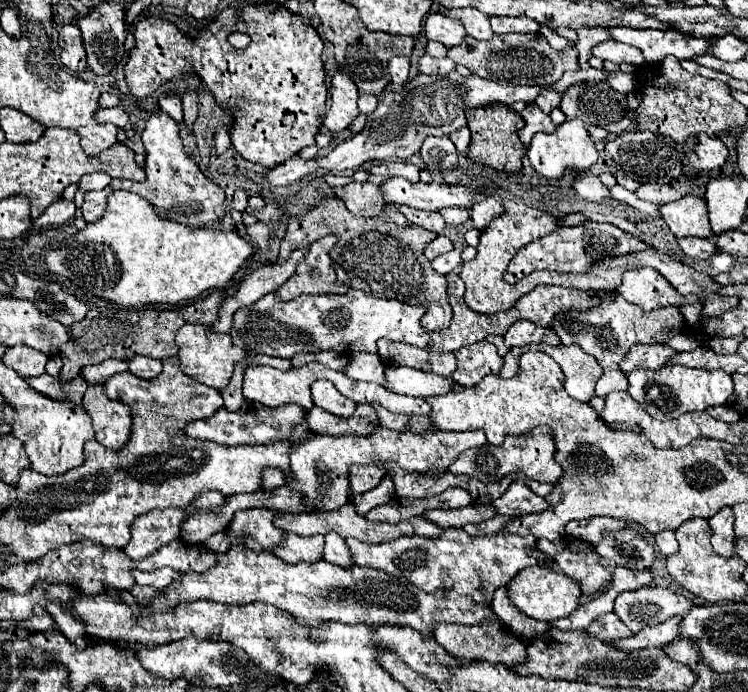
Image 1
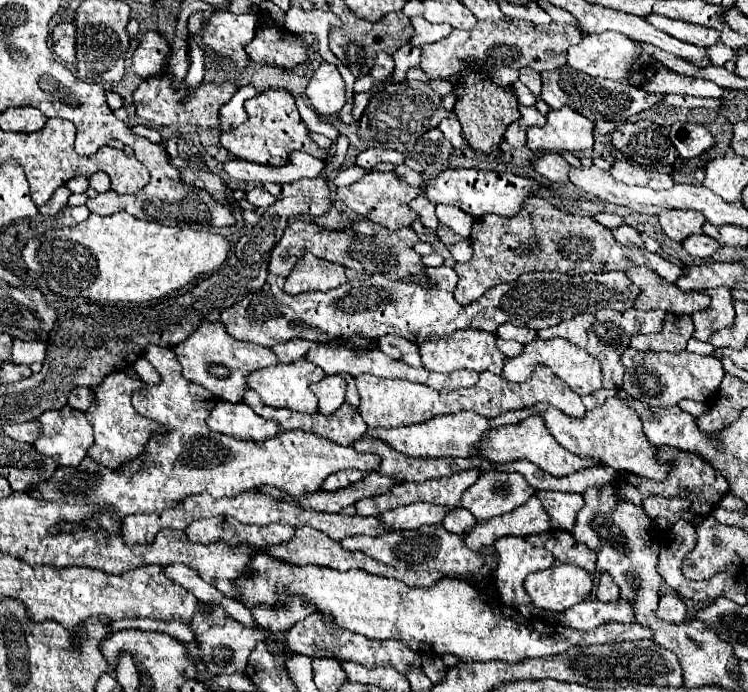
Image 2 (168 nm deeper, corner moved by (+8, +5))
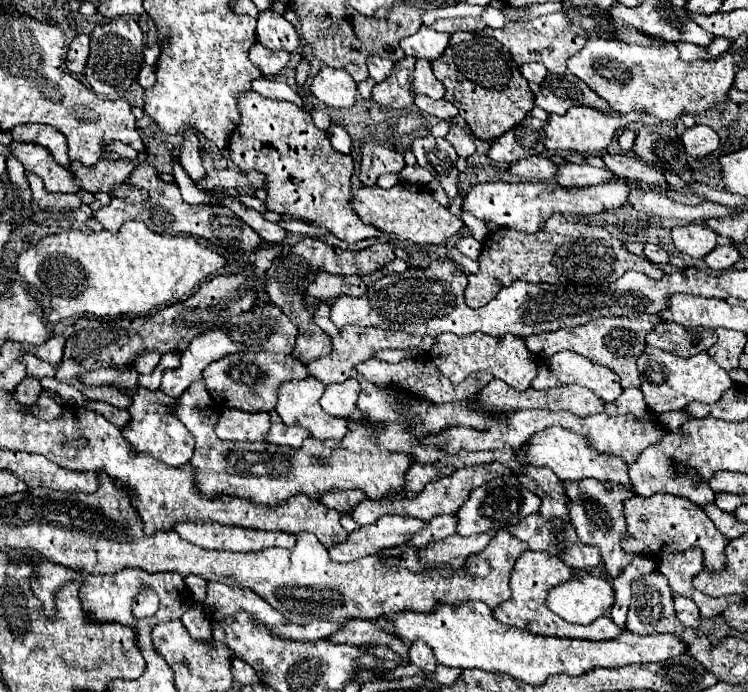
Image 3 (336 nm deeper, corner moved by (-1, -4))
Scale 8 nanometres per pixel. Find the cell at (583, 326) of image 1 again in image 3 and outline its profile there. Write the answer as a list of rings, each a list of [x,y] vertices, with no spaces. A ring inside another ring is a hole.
[[[634,314],[634,316],[614,316],[614,318],[600,318],[586,322],[582,326],[570,330],[556,330],[556,332],[540,332],[526,338],[528,350],[538,358],[550,358],[556,352],[572,350],[594,364],[606,366],[620,376],[622,388],[640,388],[640,376],[636,370],[636,360],[644,350],[646,334],[652,332],[654,324],[658,324],[660,316],[656,314]]]

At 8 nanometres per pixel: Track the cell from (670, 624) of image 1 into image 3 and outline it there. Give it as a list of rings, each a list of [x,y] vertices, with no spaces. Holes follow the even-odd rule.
[[[676,596],[674,598],[674,606],[676,606],[676,616],[684,626],[688,626],[688,628],[698,628],[700,626],[698,606],[690,598]]]

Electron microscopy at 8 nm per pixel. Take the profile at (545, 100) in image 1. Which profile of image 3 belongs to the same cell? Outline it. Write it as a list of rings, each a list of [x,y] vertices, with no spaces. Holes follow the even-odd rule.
[[[538,62],[522,64],[520,70],[522,70],[522,74],[524,74],[524,78],[526,78],[528,82],[536,82],[536,84],[542,84],[542,80],[544,80],[544,76],[546,76],[546,68],[544,68],[542,64],[538,64]]]

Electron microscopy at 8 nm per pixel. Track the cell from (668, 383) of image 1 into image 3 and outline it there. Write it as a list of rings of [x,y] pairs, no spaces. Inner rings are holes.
[[[646,346],[644,352],[638,356],[638,372],[642,380],[640,390],[644,394],[648,408],[654,414],[662,414],[666,410],[682,410],[692,400],[712,404],[722,396],[724,390],[732,386],[732,378],[728,376],[728,372],[718,362],[714,362],[706,352],[690,358],[680,358],[672,352]]]

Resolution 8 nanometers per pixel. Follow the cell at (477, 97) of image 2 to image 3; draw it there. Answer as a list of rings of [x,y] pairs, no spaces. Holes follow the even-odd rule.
[[[472,32],[452,34],[444,54],[432,62],[432,70],[446,88],[444,98],[460,110],[472,134],[480,140],[492,140],[506,128],[514,128],[534,108],[534,94],[518,64],[494,38]]]

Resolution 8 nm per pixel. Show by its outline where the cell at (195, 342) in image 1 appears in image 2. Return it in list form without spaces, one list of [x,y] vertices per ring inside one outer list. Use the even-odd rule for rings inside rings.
[[[203,321],[183,343],[179,343],[175,349],[177,361],[183,367],[183,375],[185,379],[203,385],[205,389],[209,389],[215,397],[223,399],[223,401],[231,401],[231,403],[239,403],[241,395],[245,393],[245,375],[249,375],[251,371],[257,371],[261,367],[267,365],[275,365],[277,357],[273,355],[271,349],[267,347],[257,347],[255,343],[243,343],[233,339],[223,323],[209,323]]]

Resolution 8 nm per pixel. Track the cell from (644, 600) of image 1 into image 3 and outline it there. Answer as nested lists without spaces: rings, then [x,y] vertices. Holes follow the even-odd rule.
[[[524,552],[518,558],[518,566],[514,566],[512,578],[510,578],[510,588],[512,588],[512,598],[508,602],[502,602],[498,608],[492,610],[494,618],[502,624],[508,626],[518,626],[522,630],[530,630],[534,634],[546,634],[546,636],[564,636],[564,638],[586,638],[586,640],[610,640],[614,636],[620,636],[622,628],[618,628],[610,618],[598,618],[586,626],[572,624],[562,620],[558,614],[554,614],[546,606],[548,592],[572,578],[572,570],[560,562],[558,556],[544,554],[544,552]]]

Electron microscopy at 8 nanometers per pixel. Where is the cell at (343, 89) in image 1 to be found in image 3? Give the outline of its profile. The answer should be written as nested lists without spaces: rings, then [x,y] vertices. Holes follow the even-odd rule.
[[[324,66],[310,82],[310,92],[332,108],[350,108],[356,102],[356,82],[346,70]]]

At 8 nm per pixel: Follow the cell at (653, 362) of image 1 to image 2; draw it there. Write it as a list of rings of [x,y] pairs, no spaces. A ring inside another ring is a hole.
[[[667,315],[663,331],[657,335],[635,335],[629,343],[637,351],[667,351],[679,353],[687,347],[687,341],[693,335],[693,323],[689,315]]]

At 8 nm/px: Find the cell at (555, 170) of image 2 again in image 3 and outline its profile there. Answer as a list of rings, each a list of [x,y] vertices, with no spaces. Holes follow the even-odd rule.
[[[528,156],[528,158],[522,158],[514,164],[510,164],[508,174],[520,176],[530,182],[534,182],[534,180],[550,182],[554,178],[554,168],[556,168],[556,164],[544,156]]]

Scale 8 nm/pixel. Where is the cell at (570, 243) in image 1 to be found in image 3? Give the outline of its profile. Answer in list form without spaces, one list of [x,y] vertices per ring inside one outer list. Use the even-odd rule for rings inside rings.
[[[646,244],[644,254],[654,264],[668,264],[670,262],[670,254],[666,250],[662,250],[660,246],[656,246],[656,244]]]

